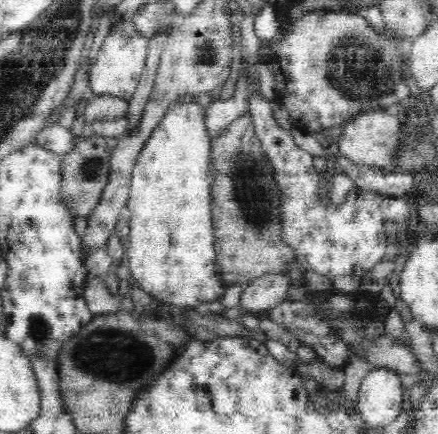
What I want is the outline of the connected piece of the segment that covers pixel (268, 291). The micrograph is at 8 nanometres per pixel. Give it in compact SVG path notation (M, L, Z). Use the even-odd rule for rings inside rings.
M253 277L243 286L238 308L242 314L271 310L286 299L288 289L287 277Z

